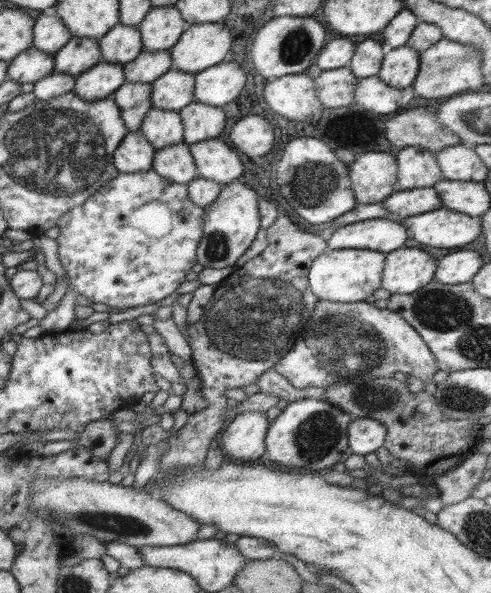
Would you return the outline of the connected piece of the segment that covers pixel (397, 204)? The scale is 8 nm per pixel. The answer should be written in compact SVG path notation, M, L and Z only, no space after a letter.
M433 187L412 190L394 190L382 202L389 218L401 220L407 216L416 216L443 207L441 198Z

